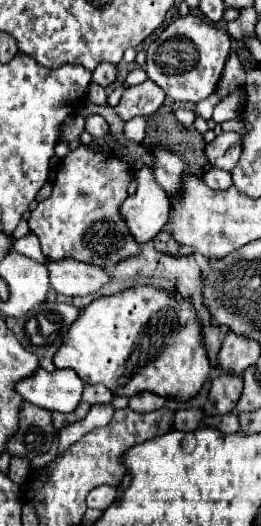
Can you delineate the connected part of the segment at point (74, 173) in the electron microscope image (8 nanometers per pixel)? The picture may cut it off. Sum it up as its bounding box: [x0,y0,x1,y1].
[29,144,139,266]

